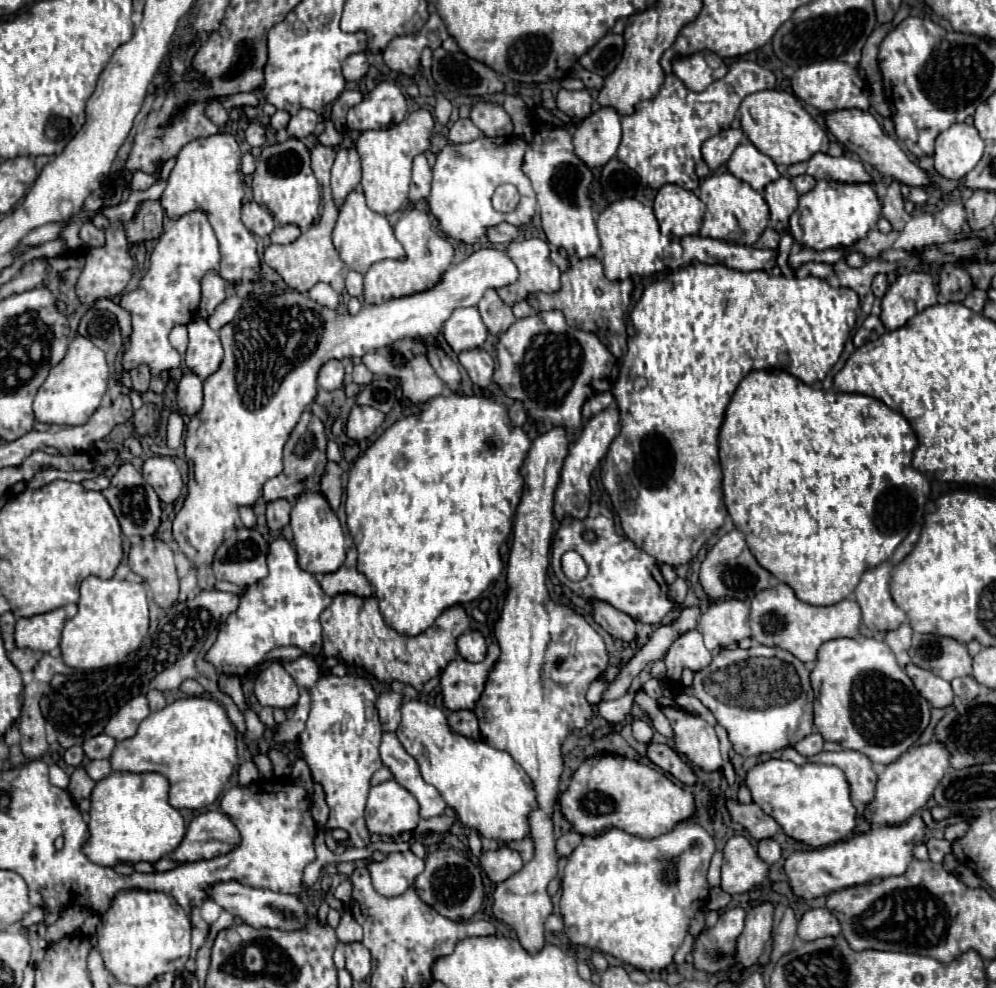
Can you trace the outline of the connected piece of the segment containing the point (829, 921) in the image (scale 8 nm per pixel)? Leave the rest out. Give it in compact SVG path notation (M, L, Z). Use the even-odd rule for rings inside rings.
M808 909L798 923L798 937L804 941L814 941L828 935L840 935L838 919L828 909Z

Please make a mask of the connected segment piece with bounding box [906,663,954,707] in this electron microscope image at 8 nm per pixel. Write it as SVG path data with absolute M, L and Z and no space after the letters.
M914 663L906 665L906 673L912 679L914 687L920 691L920 695L926 697L926 701L932 707L950 707L952 705L954 691L952 691L952 685L948 681L930 673L928 669L916 667Z

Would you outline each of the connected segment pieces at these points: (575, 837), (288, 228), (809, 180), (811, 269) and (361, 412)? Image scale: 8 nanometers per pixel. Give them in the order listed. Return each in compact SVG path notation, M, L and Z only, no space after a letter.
M568 831L566 835L562 835L562 837L556 841L556 851L558 851L558 855L568 857L568 855L572 853L572 849L576 849L576 847L580 845L580 841L582 841L582 835L578 835L578 833L574 833L574 831Z
M276 225L276 229L270 233L272 243L292 243L300 235L300 229L296 225Z
M798 175L798 177L794 177L794 185L796 185L798 193L808 193L810 189L814 189L816 179L812 175Z
M804 263L800 265L798 269L791 270L791 272L797 277L806 277L808 275L814 275L814 277L820 277L820 279L826 279L828 275L832 275L832 267L826 265L826 263Z
M354 405L346 421L346 435L354 441L362 441L370 437L382 421L384 421L382 411L368 405Z

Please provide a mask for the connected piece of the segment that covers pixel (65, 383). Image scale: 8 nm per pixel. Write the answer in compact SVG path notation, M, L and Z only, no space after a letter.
M76 337L66 357L50 371L42 389L34 399L34 415L38 421L48 425L84 425L92 413L100 407L100 401L108 387L108 363L104 351L98 349L86 337Z

